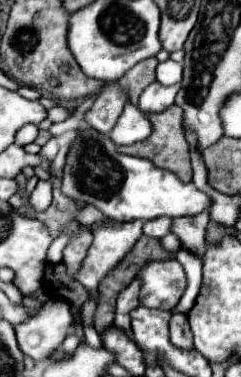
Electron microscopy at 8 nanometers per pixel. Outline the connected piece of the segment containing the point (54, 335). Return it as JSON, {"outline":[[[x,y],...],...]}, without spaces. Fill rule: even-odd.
{"outline":[[[50,299],[36,315],[16,327],[16,339],[24,355],[34,361],[46,361],[46,357],[62,345],[72,325],[70,305],[62,299]]]}

